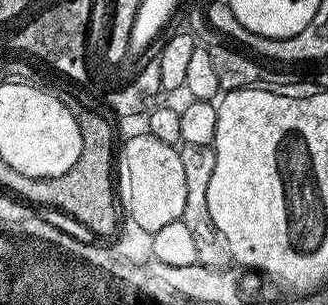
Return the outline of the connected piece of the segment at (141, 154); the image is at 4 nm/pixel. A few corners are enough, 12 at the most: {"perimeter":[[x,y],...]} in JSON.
{"perimeter":[[147,131],[120,142],[115,188],[145,235],[187,203],[177,145]]}

